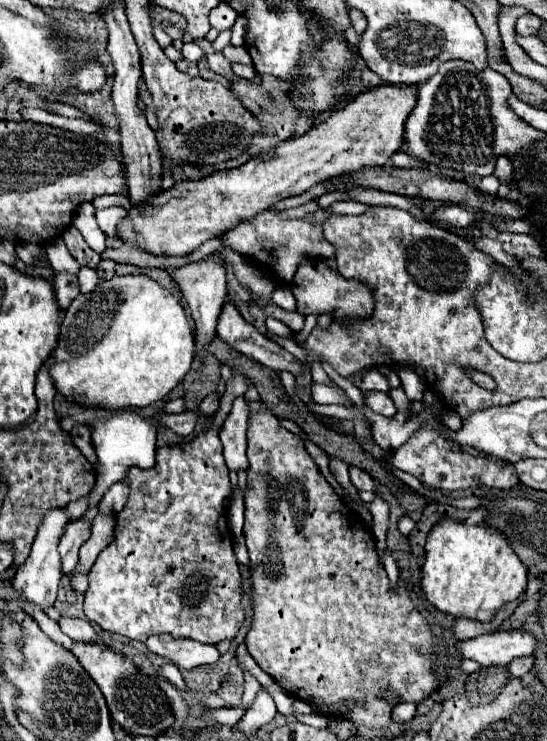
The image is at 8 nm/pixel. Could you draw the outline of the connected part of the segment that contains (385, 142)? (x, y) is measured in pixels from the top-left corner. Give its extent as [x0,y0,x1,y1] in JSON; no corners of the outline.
[119,85,417,255]

